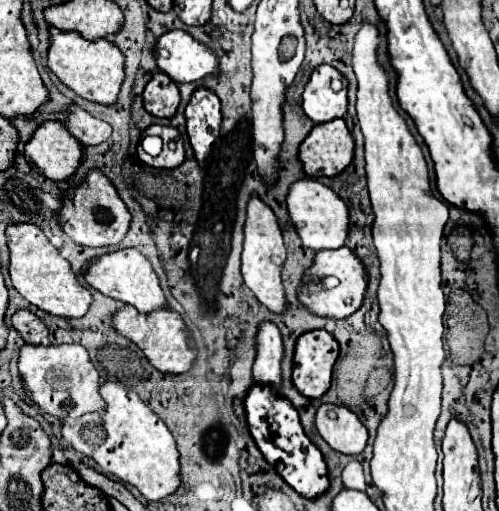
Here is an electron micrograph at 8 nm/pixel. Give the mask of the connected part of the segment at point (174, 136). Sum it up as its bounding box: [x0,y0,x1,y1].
[138,124,184,170]

